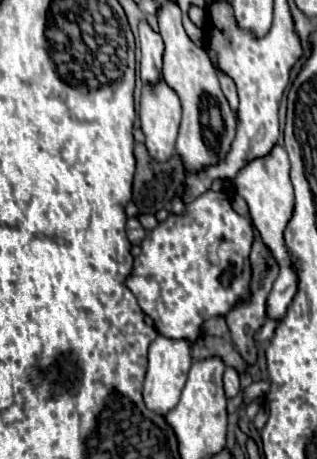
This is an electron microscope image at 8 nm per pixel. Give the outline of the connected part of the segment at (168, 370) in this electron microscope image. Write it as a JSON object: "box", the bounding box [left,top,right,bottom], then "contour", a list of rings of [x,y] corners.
{"box":[144,336,192,414],"contour":[[[158,336],[148,350],[148,372],[144,378],[144,404],[146,408],[150,408],[152,412],[158,414],[166,414],[170,412],[170,408],[174,408],[180,400],[182,388],[186,384],[188,378],[188,370],[192,364],[192,356],[190,356],[190,344],[186,340],[170,340],[164,336]]]}

